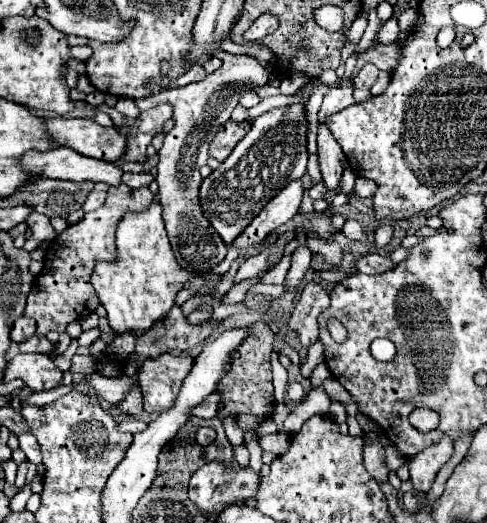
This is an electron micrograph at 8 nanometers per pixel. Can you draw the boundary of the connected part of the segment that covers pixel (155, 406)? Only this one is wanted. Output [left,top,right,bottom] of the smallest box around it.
[138,353,192,414]

